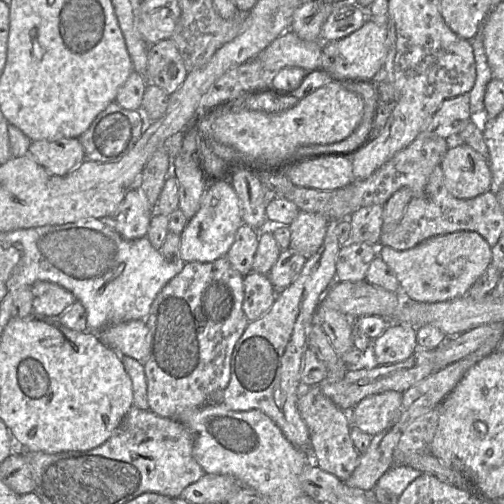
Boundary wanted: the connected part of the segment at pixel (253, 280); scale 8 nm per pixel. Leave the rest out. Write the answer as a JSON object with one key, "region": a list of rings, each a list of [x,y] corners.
{"region":[[[254,271],[244,276],[243,285],[243,312],[249,322],[257,320],[273,305],[276,299],[276,290],[268,275]]]}

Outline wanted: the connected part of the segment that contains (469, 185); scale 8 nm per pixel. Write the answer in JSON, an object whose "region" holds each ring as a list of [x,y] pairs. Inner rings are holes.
{"region":[[[460,140],[451,141],[439,166],[448,192],[457,199],[472,199],[490,190],[492,173],[488,162]]]}

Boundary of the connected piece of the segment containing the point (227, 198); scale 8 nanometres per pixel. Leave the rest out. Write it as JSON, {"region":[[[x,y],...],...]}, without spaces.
{"region":[[[229,176],[212,180],[206,186],[198,212],[188,220],[180,234],[180,259],[185,263],[206,263],[225,256],[234,243],[237,230],[243,224],[240,201]]]}

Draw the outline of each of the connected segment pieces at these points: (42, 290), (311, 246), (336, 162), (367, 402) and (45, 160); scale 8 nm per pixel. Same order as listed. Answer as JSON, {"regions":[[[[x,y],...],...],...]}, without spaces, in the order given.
{"regions":[[[[38,281],[31,287],[33,311],[46,316],[60,316],[74,302],[74,295],[58,284]]],[[[300,211],[289,225],[290,248],[298,251],[306,259],[313,256],[323,244],[328,222],[319,214]]],[[[328,156],[307,160],[284,174],[295,186],[317,190],[335,190],[354,182],[350,157]]],[[[385,391],[363,398],[348,412],[351,426],[374,436],[390,427],[402,409],[402,393]]],[[[78,138],[31,141],[28,154],[53,175],[67,174],[86,160]]]]}

